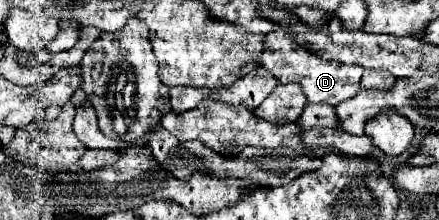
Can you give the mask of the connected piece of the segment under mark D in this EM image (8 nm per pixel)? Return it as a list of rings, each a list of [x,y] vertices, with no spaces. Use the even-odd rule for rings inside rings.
[[[284,33],[280,43],[268,43],[268,47],[262,53],[262,67],[268,69],[270,73],[274,73],[274,77],[278,81],[282,81],[282,83],[296,81],[296,83],[302,85],[302,89],[306,93],[306,99],[310,103],[328,103],[332,107],[336,107],[338,103],[354,97],[360,91],[360,79],[362,79],[362,73],[364,73],[362,67],[342,65],[338,61],[322,61],[320,57],[306,51],[304,47],[294,49],[292,43],[296,43],[294,37]]]

